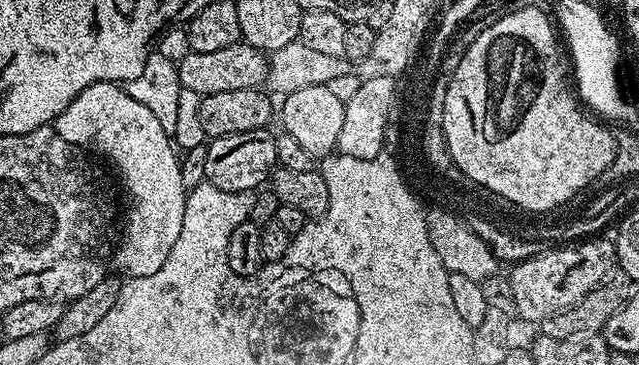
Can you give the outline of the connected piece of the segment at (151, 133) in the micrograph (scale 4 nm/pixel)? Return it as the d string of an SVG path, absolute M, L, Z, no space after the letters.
M108 80L88 86L76 98L72 98L70 105L58 115L52 127L58 131L60 138L64 138L64 142L89 150L91 153L103 152L114 163L114 168L126 187L130 209L126 212L126 229L123 232L121 229L120 239L112 257L113 263L118 263L117 271L126 278L145 278L148 274L162 271L164 262L172 254L172 246L176 246L176 238L180 238L180 226L184 222L184 206L188 191L184 182L180 182L182 162L172 143L171 133L166 132L164 126L160 126L160 121L152 115L152 110L140 106L136 98L127 94L121 83Z

